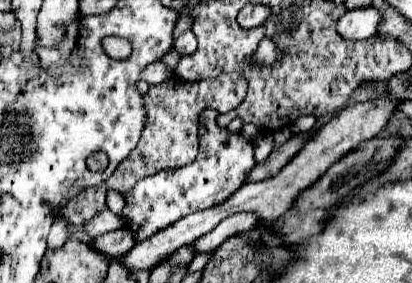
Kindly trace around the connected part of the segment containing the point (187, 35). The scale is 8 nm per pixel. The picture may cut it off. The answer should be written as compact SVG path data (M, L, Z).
M191 30L183 32L177 40L175 40L175 50L181 54L181 56L187 56L187 54L193 54L197 48L197 40L193 36Z

